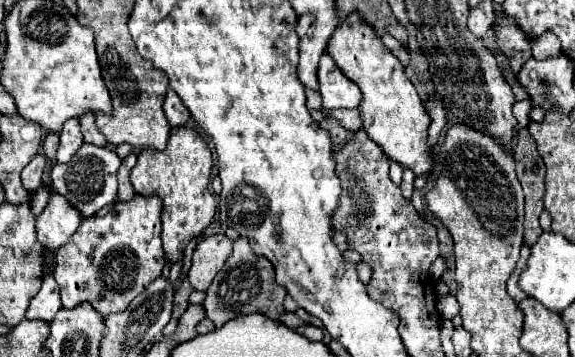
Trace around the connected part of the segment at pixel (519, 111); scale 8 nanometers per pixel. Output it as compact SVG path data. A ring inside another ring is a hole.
M525 99L525 101L517 101L517 103L513 105L513 115L515 115L515 119L517 119L517 125L515 125L513 135L517 135L517 131L519 131L521 127L527 127L527 125L529 125L529 119L527 119L529 111L531 111L531 107L529 107L529 101L527 101L527 99Z

